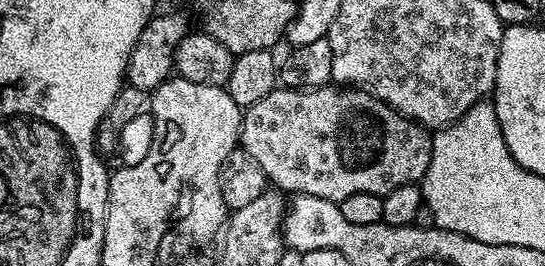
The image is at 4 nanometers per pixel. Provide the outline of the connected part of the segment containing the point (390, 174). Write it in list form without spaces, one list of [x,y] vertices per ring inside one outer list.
[[[276,86],[260,102],[256,102],[251,108],[245,109],[242,114],[242,130],[240,133],[240,146],[264,170],[267,181],[275,189],[281,190],[286,194],[297,194],[299,196],[315,196],[325,200],[339,201],[348,198],[348,194],[376,194],[386,196],[396,186],[405,184],[418,184],[422,177],[426,175],[428,166],[432,162],[432,146],[434,138],[431,129],[425,128],[423,124],[409,120],[404,114],[400,114],[392,106],[388,106],[384,101],[379,100],[373,92],[357,86],[327,86],[324,88],[284,88]]]

